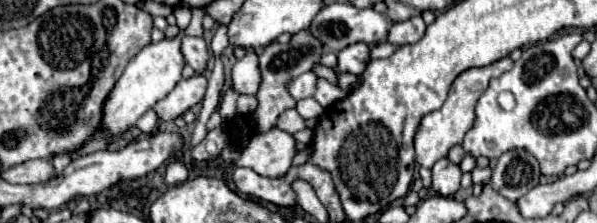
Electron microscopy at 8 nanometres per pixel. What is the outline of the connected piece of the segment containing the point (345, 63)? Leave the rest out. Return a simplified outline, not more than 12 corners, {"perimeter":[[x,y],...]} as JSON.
{"perimeter":[[355,43],[339,53],[339,71],[361,75],[369,45]]}

